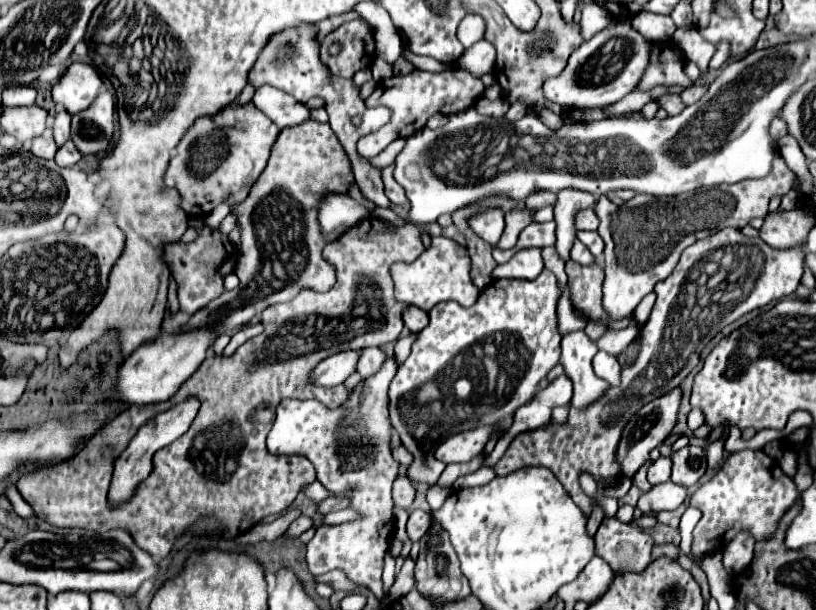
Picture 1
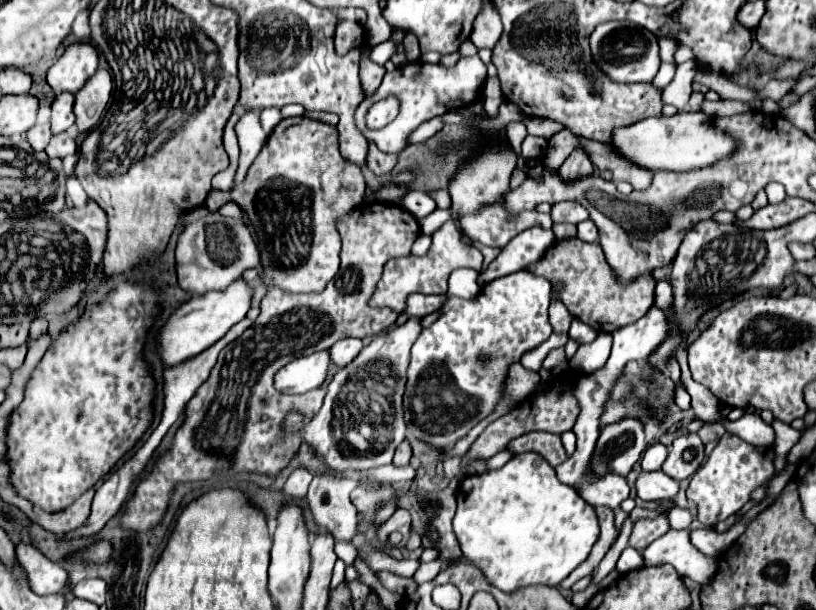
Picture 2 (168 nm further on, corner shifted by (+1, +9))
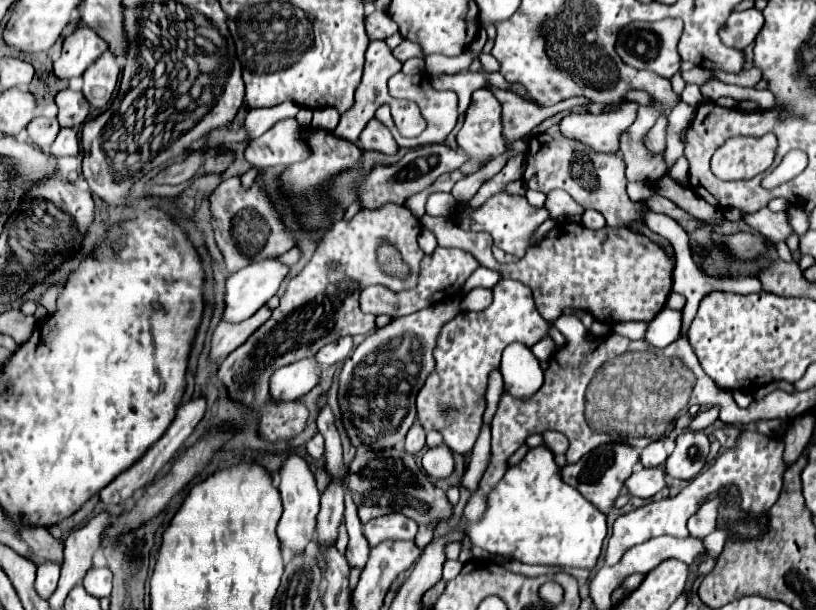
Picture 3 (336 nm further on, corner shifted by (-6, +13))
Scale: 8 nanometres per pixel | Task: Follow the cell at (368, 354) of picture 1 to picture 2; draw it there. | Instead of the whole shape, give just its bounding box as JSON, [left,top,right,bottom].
[330,338,364,366]

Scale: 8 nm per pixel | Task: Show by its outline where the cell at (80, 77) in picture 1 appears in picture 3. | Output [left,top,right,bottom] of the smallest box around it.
[53,26,107,78]

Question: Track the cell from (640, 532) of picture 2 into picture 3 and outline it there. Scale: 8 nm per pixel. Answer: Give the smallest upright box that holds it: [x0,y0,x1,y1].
[605,432,783,564]

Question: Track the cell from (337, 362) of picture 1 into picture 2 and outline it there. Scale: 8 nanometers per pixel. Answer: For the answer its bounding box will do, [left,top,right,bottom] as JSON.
[274,350,332,394]

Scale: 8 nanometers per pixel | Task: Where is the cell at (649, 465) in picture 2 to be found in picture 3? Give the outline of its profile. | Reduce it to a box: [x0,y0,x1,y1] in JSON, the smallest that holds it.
[639,440,667,468]

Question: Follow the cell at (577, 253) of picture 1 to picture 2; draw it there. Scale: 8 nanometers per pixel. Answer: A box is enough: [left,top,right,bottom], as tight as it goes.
[552,224,576,240]

